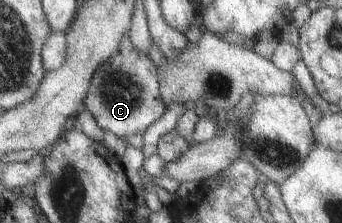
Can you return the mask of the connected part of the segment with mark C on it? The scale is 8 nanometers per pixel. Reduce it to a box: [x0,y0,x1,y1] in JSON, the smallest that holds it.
[81,35,164,137]

